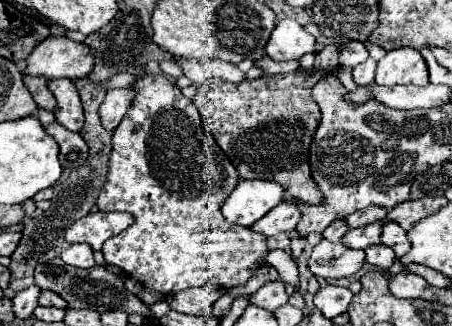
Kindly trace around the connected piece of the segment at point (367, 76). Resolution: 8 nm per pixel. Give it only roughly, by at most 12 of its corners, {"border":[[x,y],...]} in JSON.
{"border":[[376,60],[352,68],[356,86],[372,84],[376,72]]}

